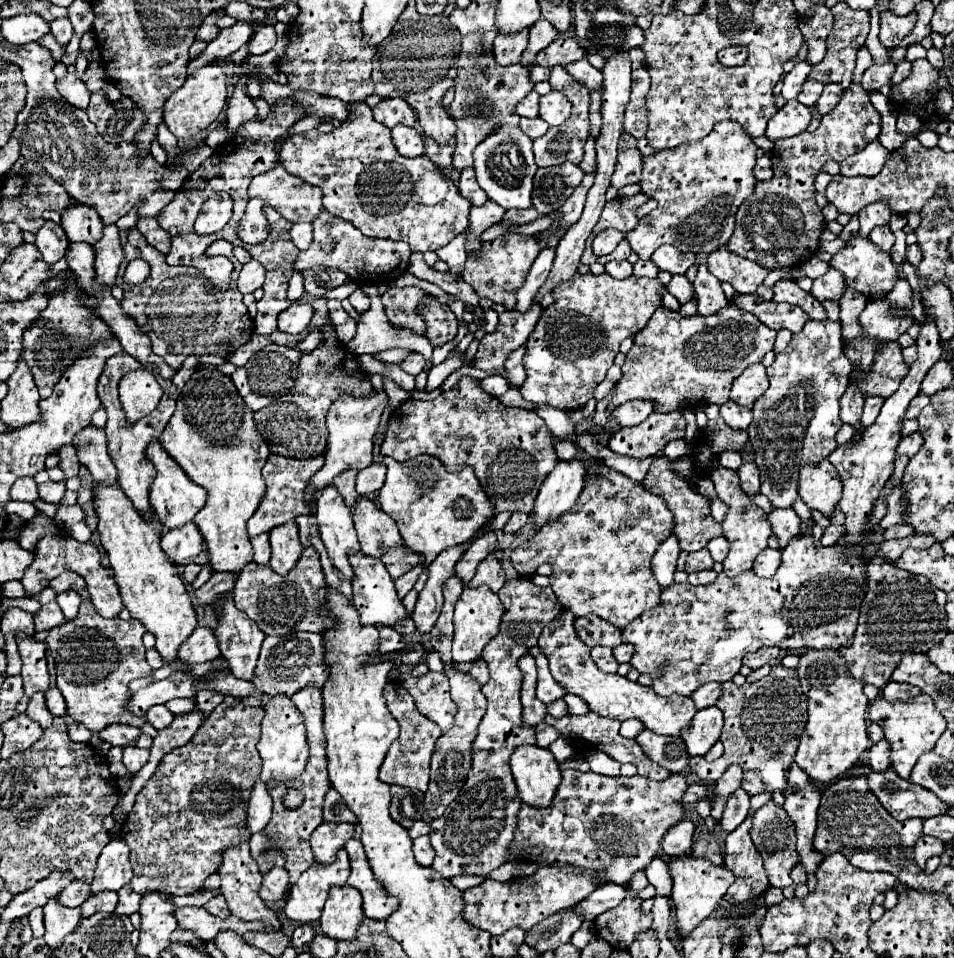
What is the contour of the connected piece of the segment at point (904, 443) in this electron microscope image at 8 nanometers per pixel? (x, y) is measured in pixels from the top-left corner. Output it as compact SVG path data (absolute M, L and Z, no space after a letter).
M914 432L912 436L902 438L900 444L898 444L898 448L896 448L896 456L914 456L914 454L920 450L922 442L924 442L924 440L920 438L918 432Z

